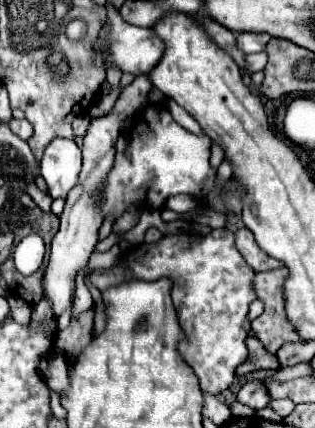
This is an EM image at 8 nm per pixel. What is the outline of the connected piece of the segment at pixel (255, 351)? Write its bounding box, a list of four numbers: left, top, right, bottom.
[237,337,279,375]

